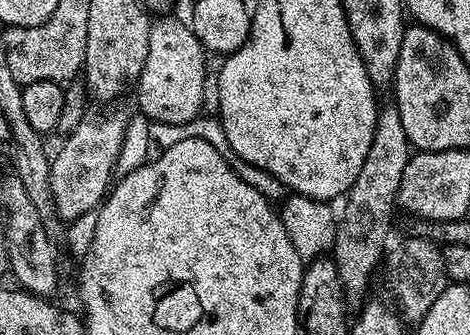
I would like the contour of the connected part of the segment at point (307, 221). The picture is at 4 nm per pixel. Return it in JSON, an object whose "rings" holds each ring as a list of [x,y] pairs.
{"rings":[[[222,150],[217,152],[224,162],[229,164],[230,169],[236,173],[238,178],[243,179],[248,186],[261,193],[271,203],[279,203],[285,195],[288,197],[280,204],[280,215],[284,222],[284,230],[288,230],[288,238],[292,238],[292,246],[296,246],[296,254],[300,254],[303,262],[319,259],[323,254],[329,253],[334,247],[334,230],[336,227],[336,212],[333,212],[331,205],[325,200],[313,200],[307,196],[288,194],[285,184],[269,172],[260,170],[258,166],[244,162],[244,158],[236,154],[234,150]]]}

